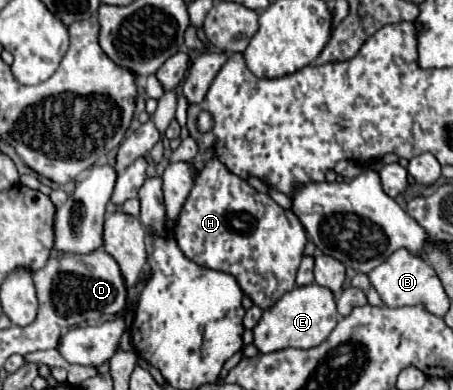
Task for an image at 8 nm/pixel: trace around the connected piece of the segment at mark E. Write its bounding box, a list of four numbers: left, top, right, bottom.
[253,283,339,353]

